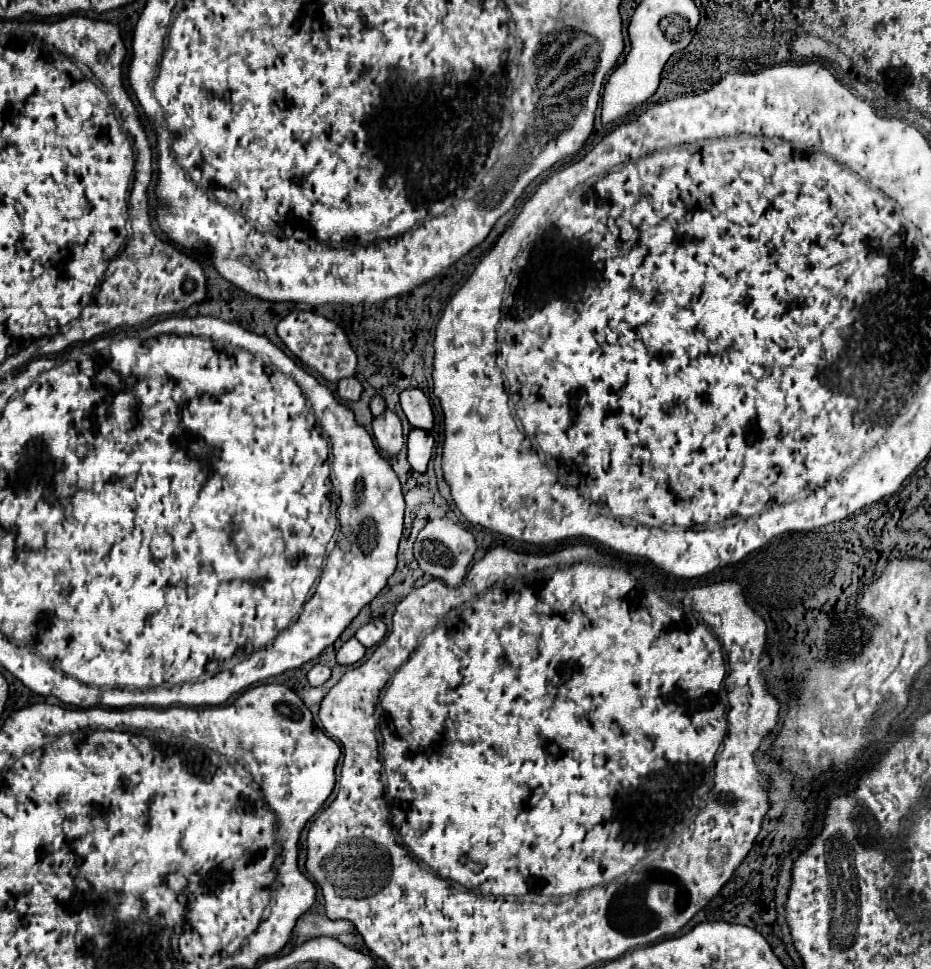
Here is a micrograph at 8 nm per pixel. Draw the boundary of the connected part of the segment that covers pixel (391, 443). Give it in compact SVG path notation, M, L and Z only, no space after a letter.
M386 409L382 415L374 417L372 431L374 431L374 437L376 437L378 445L382 449L386 449L390 455L396 455L402 449L402 445L404 445L402 421L394 411Z

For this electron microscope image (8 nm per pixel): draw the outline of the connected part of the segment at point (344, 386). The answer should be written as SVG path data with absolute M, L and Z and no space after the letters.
M346 377L346 379L340 379L338 381L338 395L342 399L360 399L360 393L362 393L362 385L356 377Z

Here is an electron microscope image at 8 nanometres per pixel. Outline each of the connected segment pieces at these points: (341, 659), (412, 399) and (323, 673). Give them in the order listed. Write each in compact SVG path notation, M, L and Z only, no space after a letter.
M352 637L352 639L348 639L348 641L338 649L336 661L338 661L340 665L354 665L354 663L358 663L358 661L364 657L364 653L366 653L366 649L360 645L360 641L358 641L356 637Z
M408 387L400 393L400 405L404 415L408 417L412 427L420 427L430 431L434 425L434 415L428 397L424 395L422 389L418 387Z
M314 665L310 671L308 671L308 683L310 685L322 685L324 681L328 681L328 677L330 677L330 669L326 667L326 665Z

